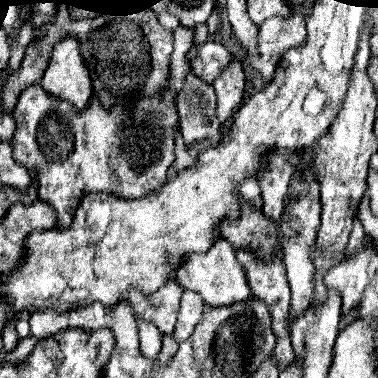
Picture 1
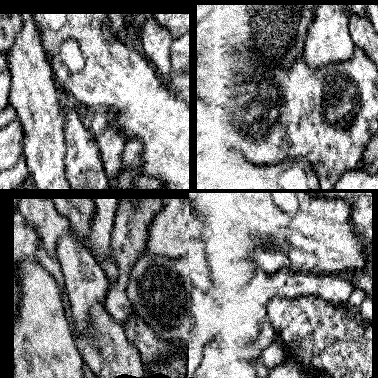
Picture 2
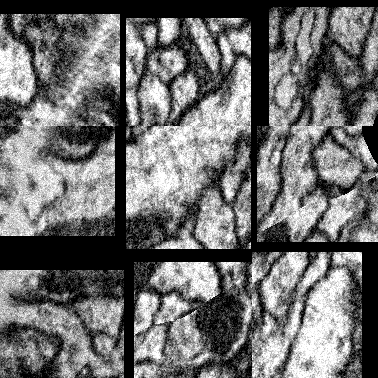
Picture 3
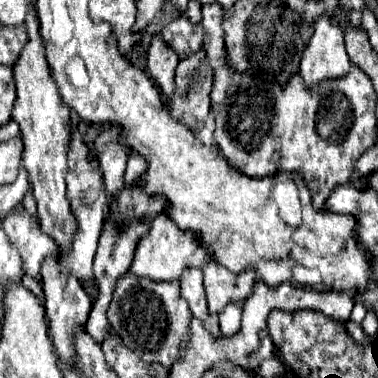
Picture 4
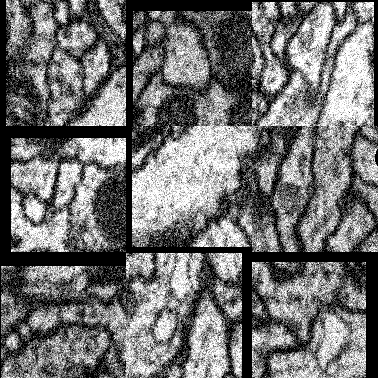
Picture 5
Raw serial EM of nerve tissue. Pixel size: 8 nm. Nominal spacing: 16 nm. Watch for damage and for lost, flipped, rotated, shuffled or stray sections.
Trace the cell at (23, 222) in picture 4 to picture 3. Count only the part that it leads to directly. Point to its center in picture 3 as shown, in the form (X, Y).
(345, 203)

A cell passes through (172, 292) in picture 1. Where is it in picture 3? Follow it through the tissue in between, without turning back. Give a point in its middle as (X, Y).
(102, 315)

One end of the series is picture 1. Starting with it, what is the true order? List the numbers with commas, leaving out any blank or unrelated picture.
1, 4, 2, 5, 3

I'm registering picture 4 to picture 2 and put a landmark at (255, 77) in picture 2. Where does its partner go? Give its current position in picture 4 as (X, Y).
(250, 89)

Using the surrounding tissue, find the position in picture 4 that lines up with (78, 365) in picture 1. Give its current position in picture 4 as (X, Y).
(301, 346)

